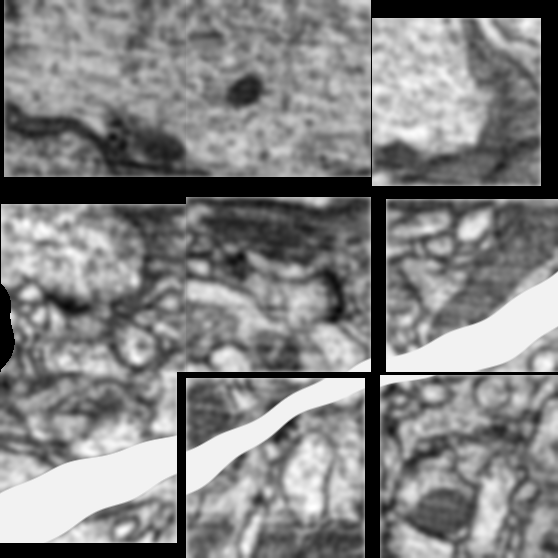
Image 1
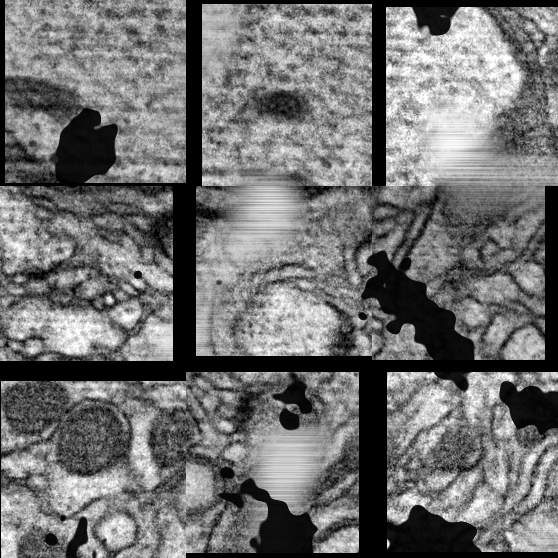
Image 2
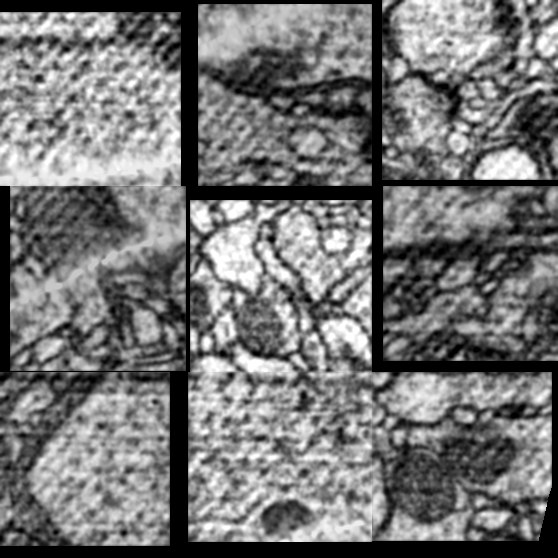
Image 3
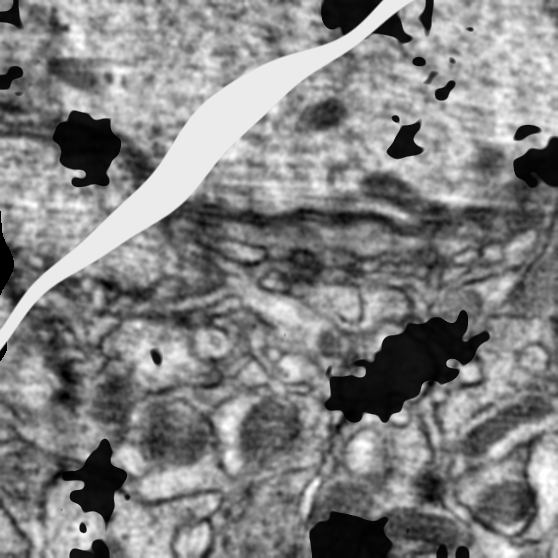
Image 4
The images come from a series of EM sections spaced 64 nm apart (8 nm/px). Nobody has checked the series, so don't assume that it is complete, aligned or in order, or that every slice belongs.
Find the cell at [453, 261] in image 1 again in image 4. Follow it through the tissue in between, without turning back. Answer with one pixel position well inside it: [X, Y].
[479, 273]

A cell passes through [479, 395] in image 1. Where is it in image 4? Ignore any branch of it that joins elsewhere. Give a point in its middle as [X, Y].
[535, 359]

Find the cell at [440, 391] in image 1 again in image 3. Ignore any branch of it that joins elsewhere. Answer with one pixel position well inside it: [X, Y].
[334, 239]

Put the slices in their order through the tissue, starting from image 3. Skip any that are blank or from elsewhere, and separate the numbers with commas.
3, 2, 4, 1

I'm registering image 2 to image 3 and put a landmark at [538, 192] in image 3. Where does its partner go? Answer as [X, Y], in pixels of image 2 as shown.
[12, 122]

